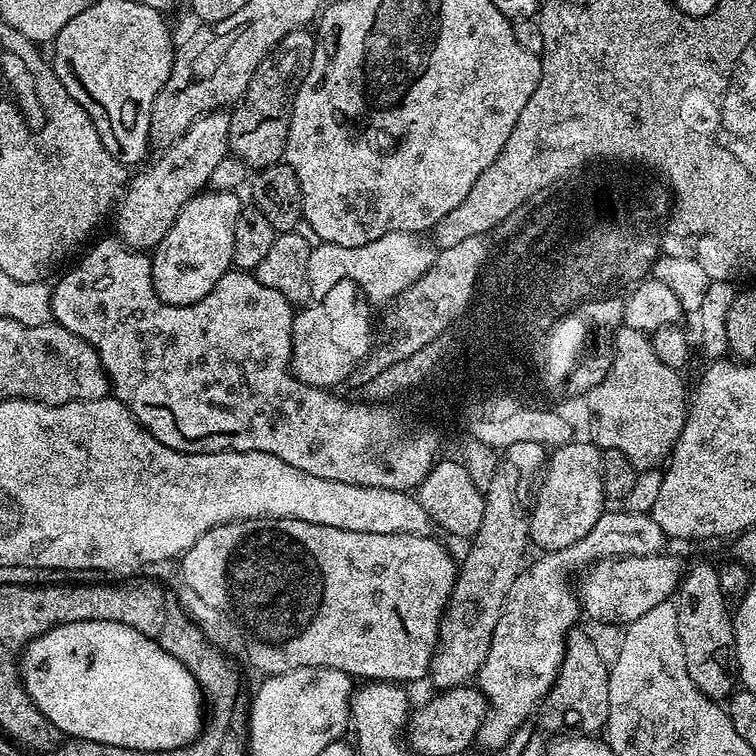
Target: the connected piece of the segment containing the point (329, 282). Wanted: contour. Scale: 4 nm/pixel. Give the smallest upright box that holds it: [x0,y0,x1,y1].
[307,232,434,305]

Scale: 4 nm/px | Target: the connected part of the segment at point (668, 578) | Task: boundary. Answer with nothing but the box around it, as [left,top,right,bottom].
[578,554,682,624]

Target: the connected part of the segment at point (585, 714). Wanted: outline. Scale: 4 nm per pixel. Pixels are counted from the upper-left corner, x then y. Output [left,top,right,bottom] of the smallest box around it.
[546,630,608,734]

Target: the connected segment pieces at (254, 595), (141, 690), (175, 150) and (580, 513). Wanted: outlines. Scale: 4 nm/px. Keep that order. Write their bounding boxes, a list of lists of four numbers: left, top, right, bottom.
[[178,520,458,682],[18,620,206,754],[115,110,230,250],[528,439,606,552]]

